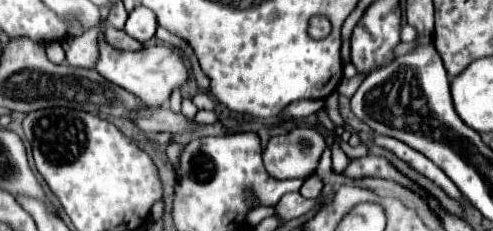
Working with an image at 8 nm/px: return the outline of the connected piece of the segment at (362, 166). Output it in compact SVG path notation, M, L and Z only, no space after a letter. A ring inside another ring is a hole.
M365 155L359 159L353 159L351 165L343 171L347 177L383 177L383 179L393 179L401 185L413 185L409 177L397 171L395 165L391 165L385 157L379 155Z

